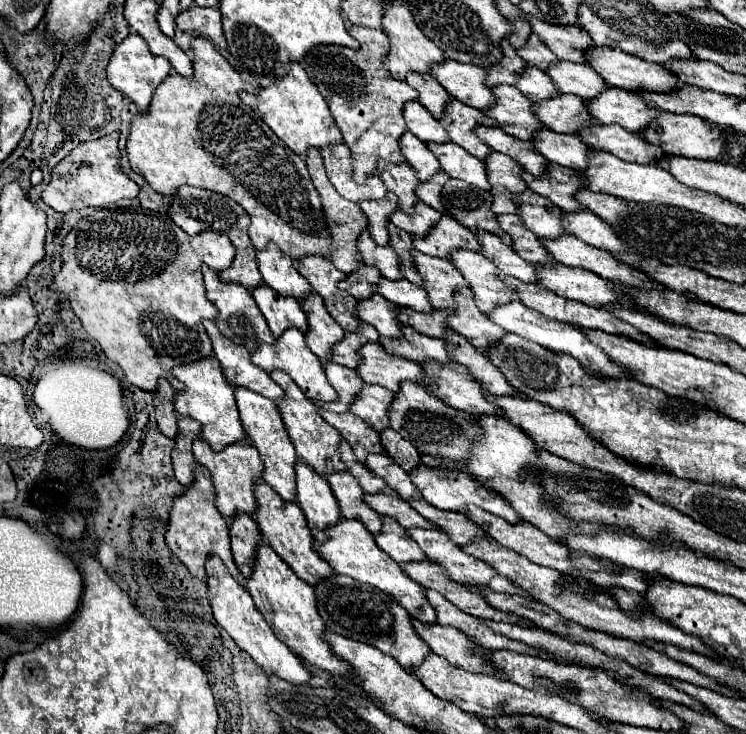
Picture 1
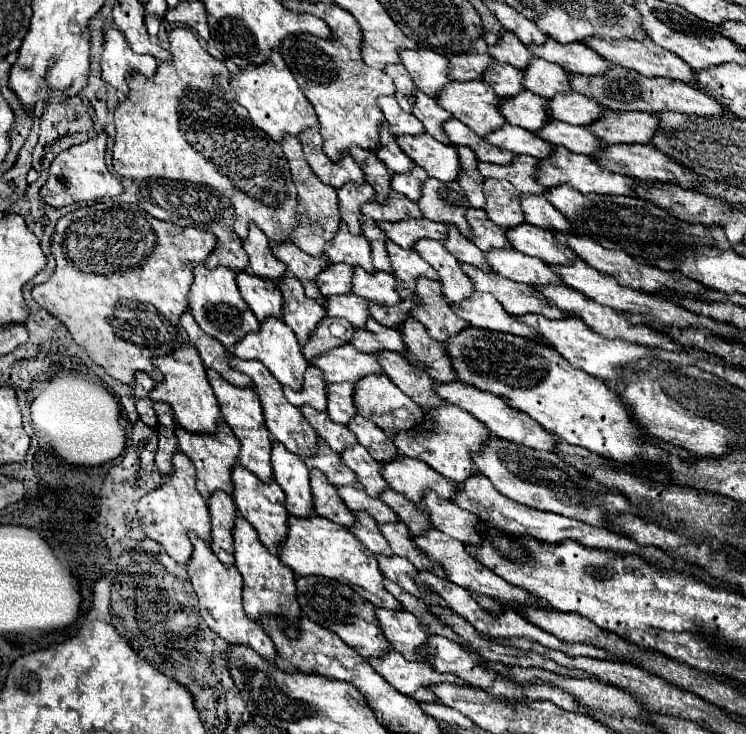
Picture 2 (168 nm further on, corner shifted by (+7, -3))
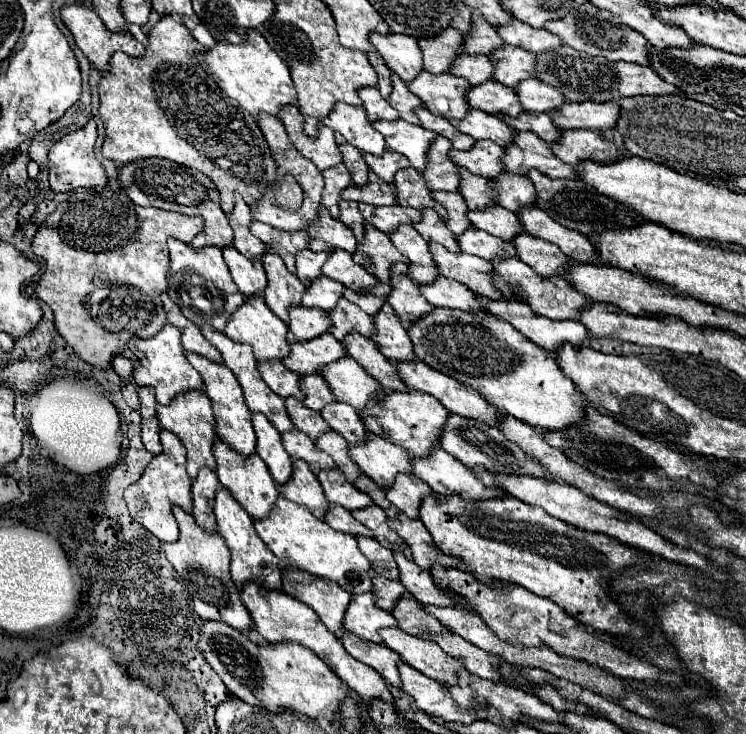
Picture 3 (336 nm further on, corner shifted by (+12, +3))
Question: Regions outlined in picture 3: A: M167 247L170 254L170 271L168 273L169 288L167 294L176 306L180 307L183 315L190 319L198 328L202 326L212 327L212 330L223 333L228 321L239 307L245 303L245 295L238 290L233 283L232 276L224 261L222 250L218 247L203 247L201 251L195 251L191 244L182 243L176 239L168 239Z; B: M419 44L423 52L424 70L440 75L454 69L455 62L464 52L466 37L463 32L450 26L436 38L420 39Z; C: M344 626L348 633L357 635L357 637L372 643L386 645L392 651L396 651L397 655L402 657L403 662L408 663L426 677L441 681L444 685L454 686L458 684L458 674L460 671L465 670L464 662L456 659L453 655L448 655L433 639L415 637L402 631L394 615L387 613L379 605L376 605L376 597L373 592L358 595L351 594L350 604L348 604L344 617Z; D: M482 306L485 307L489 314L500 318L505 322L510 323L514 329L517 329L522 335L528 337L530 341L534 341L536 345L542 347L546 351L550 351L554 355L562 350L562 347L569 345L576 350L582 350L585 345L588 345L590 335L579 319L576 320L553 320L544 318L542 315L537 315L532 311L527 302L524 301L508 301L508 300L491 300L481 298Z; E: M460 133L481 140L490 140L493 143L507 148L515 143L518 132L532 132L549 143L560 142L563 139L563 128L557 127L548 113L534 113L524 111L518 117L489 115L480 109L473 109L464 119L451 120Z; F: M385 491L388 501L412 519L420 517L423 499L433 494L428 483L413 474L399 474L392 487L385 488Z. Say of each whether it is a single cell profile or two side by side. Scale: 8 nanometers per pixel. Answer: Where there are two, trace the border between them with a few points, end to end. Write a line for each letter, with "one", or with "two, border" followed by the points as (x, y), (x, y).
A: one
B: one
C: two, border (398, 628), (389, 626), (382, 629), (379, 635), (383, 643)
D: one
E: two, border (500, 118), (510, 125), (519, 131)
F: one

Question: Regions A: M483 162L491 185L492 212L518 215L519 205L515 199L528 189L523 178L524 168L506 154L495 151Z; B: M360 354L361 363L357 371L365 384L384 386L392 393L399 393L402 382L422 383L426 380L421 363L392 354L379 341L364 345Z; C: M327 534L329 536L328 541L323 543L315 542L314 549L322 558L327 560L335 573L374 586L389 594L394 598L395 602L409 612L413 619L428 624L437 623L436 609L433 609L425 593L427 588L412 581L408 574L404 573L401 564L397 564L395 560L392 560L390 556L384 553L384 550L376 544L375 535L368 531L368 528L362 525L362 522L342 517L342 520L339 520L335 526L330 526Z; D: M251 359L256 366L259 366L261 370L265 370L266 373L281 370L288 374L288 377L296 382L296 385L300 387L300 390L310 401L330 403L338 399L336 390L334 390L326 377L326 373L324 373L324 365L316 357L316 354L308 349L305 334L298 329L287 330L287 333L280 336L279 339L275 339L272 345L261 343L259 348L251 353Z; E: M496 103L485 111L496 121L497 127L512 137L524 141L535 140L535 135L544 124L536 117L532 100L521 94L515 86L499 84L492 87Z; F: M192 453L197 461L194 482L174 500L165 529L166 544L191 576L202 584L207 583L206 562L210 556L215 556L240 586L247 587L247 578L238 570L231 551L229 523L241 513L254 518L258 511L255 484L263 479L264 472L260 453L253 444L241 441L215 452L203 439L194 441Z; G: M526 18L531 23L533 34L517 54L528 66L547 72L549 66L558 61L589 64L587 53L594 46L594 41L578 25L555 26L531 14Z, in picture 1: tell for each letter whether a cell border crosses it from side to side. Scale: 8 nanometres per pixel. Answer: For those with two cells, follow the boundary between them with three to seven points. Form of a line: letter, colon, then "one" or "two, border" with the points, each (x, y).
A: one
B: one
C: one
D: one
E: one
F: two, border (197, 464), (199, 463), (208, 471), (213, 484), (216, 509), (229, 522)
G: two, border (533, 33), (540, 38), (559, 60)

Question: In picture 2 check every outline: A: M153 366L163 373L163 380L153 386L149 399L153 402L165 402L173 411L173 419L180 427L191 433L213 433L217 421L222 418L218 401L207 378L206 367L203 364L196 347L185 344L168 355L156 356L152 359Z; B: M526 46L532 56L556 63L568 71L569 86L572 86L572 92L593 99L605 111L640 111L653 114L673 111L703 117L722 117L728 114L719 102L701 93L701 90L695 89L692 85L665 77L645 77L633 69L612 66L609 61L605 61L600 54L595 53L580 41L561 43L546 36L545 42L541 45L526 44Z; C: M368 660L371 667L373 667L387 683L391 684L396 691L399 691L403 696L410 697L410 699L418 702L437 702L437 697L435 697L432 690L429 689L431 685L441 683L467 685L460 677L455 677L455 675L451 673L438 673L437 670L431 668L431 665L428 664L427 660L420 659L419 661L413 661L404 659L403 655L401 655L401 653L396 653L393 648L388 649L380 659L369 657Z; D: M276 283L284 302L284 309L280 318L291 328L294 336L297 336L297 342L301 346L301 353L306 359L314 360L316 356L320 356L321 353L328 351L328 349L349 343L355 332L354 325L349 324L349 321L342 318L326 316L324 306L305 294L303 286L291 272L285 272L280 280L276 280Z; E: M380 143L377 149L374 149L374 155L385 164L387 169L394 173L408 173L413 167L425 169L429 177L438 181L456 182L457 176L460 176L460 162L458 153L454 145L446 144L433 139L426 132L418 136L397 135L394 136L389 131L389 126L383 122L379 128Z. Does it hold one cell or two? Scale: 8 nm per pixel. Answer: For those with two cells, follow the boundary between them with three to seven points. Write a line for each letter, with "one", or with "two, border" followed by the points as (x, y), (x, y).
A: one
B: two, border (612, 67), (595, 75), (568, 72)
C: one
D: two, border (326, 316), (316, 325), (307, 342), (301, 346)
E: two, border (395, 136), (396, 144), (416, 165)

